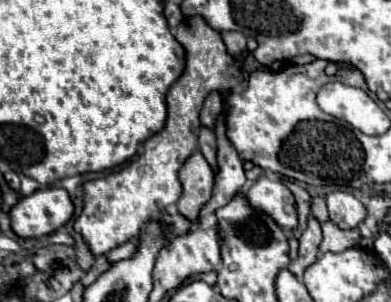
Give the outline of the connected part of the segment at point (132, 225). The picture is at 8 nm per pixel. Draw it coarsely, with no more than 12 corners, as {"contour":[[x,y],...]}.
{"contour":[[203,16],[167,124],[127,168],[85,184],[75,230],[95,256],[139,234],[181,196],[205,96],[243,80]]}

